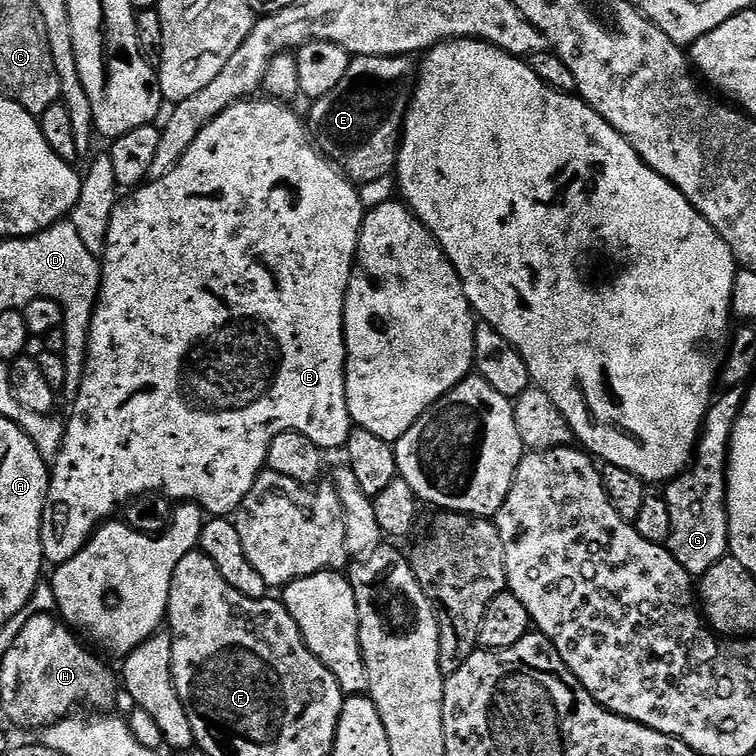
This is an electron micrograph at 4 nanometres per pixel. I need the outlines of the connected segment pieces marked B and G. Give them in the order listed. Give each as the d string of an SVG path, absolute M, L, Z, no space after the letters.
M249 98L231 104L225 112L218 114L218 118L214 118L214 122L210 122L210 126L206 126L206 130L202 130L202 134L198 134L198 138L194 138L190 150L186 150L186 154L182 154L178 166L174 166L174 170L170 170L170 174L151 182L145 182L139 188L129 191L125 195L128 197L125 200L123 197L113 210L113 216L110 218L109 224L108 241L102 255L100 297L96 299L96 309L90 326L90 338L86 345L87 360L85 362L84 377L82 378L77 400L70 404L72 413L66 416L62 450L58 454L55 464L51 465L50 468L48 497L44 503L44 513L42 514L42 550L46 553L49 561L63 562L74 558L74 554L78 554L88 545L93 532L109 518L115 517L112 515L115 512L117 515L124 505L133 500L135 496L159 494L167 496L169 501L172 502L197 504L199 508L203 508L205 513L208 514L235 513L241 502L246 498L246 494L250 494L250 486L254 486L254 482L261 472L265 471L270 442L274 442L274 438L283 432L306 434L306 438L310 438L310 442L314 442L322 450L329 450L328 448L343 449L347 445L354 425L350 418L350 410L346 406L346 358L348 357L348 351L344 345L344 307L346 306L346 294L352 277L352 265L356 263L356 247L360 237L360 227L364 221L366 210L360 201L357 185L353 184L327 156L321 153L320 149L316 147L305 121L301 117L299 120L288 108L291 107L287 103L271 98Z
M729 388L713 399L691 465L669 480L663 489L666 506L670 506L670 538L666 547L678 566L685 568L693 578L703 576L714 562L729 555L728 444L732 441L732 424L742 410L745 395L744 388Z

